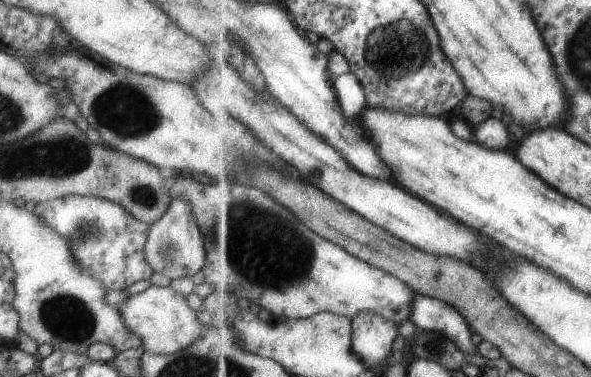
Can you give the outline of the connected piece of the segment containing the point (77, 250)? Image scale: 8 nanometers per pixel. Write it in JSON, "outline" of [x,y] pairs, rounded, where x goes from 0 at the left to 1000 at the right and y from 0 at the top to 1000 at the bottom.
{"outline":[[[110,520],[56,544],[56,560],[86,607],[117,634],[127,687],[157,735],[169,743],[179,769],[210,769],[234,745],[254,743],[262,724],[247,695],[244,655],[250,637],[254,599],[228,581],[206,544],[154,520]]]}

